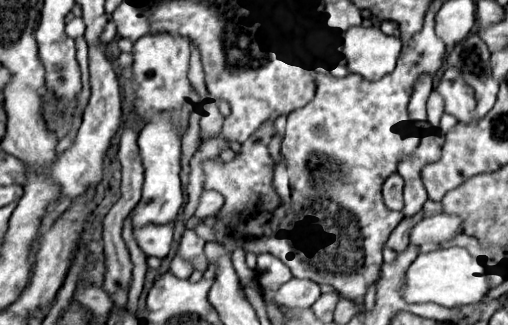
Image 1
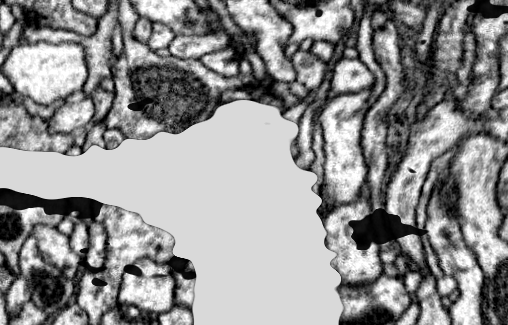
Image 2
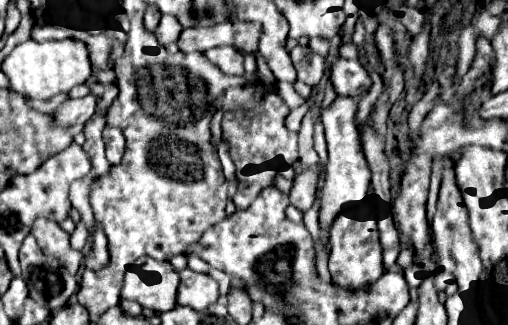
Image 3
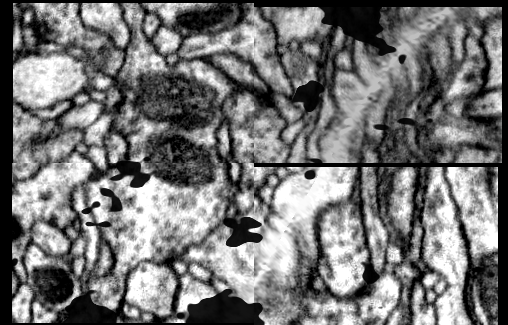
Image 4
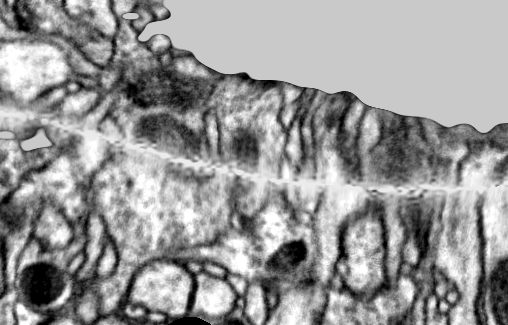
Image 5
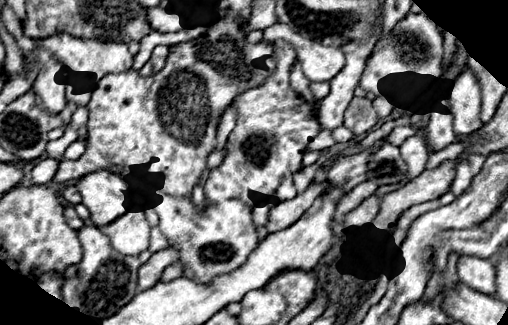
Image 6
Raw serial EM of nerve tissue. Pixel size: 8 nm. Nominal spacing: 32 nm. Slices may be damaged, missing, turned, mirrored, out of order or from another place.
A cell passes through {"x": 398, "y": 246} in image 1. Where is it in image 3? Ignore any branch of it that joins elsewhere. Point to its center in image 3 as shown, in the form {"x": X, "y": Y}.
{"x": 107, "y": 93}

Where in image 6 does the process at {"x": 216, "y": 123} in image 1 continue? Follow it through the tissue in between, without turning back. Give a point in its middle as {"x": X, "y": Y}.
{"x": 287, "y": 213}

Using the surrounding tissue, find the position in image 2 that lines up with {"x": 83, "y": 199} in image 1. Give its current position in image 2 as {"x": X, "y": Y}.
{"x": 429, "y": 103}

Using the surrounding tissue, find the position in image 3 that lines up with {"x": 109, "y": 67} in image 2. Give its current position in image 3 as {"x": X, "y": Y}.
{"x": 114, "y": 63}

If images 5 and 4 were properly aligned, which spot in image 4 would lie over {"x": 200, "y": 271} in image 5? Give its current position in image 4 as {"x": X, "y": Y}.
{"x": 186, "y": 274}

